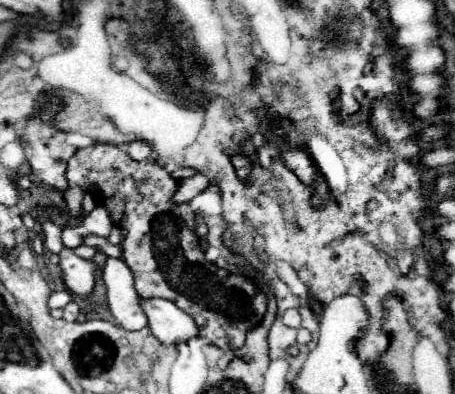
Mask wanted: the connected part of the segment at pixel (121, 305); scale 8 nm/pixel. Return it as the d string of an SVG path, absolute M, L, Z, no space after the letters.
M108 259L104 267L104 283L114 319L128 331L146 327L148 319L140 307L140 295L134 287L134 275L128 265L120 259Z

